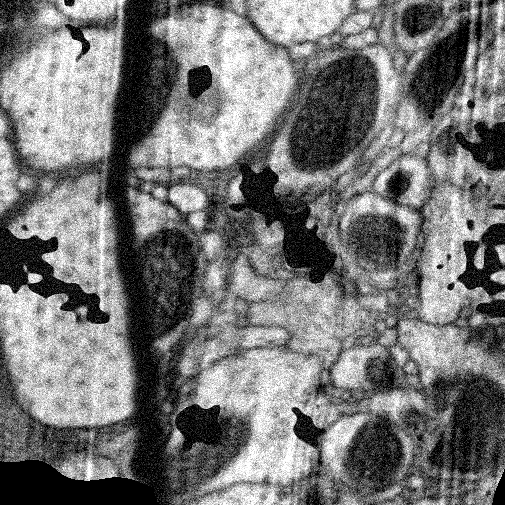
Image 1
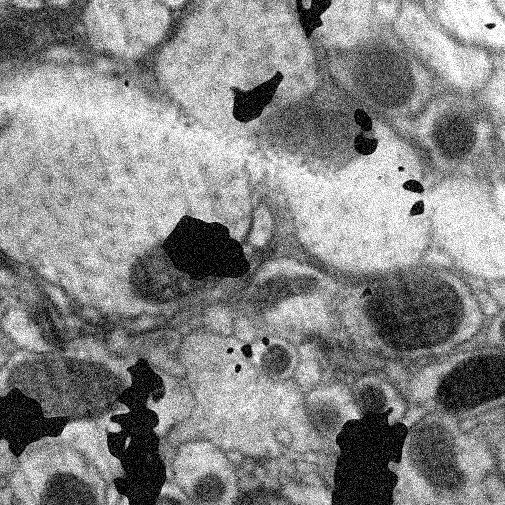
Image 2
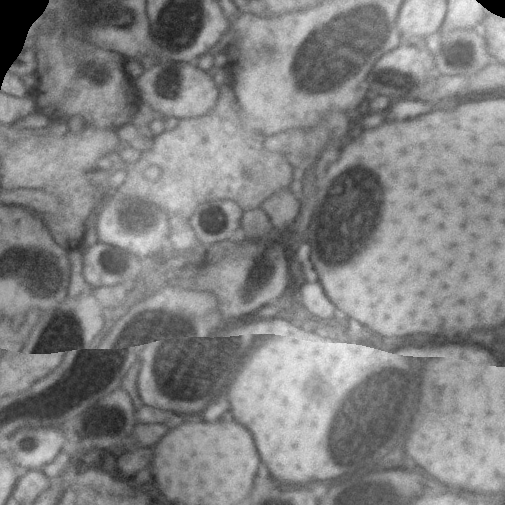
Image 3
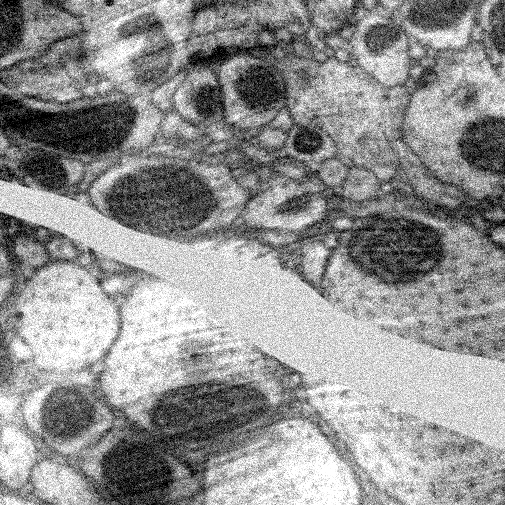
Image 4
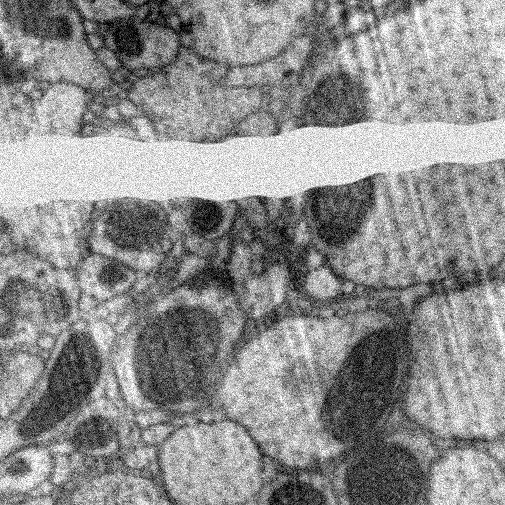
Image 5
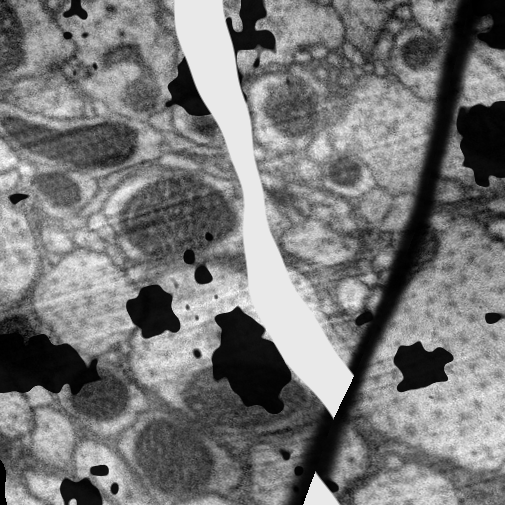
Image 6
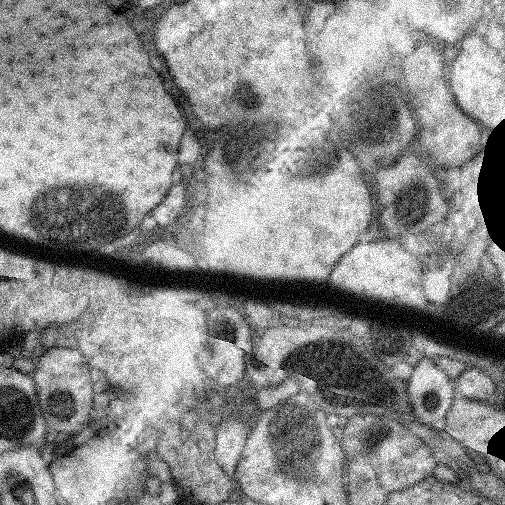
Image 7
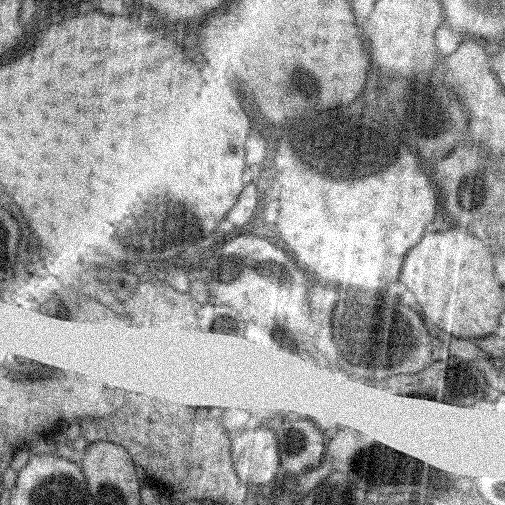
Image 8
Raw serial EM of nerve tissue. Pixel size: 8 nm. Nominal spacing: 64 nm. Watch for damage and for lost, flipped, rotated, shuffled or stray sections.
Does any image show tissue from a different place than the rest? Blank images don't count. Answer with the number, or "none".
none

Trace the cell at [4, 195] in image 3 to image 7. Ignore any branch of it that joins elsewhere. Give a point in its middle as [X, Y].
[232, 436]

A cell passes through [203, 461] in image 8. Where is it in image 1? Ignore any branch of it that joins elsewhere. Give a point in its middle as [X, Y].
[323, 312]

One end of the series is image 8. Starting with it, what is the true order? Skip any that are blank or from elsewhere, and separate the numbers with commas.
8, 7, 2, 3, 4, 6, 5, 1

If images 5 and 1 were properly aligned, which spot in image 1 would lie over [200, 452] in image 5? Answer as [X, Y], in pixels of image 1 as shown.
[314, 9]

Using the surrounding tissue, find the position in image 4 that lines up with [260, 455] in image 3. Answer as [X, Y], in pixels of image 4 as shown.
[108, 354]

